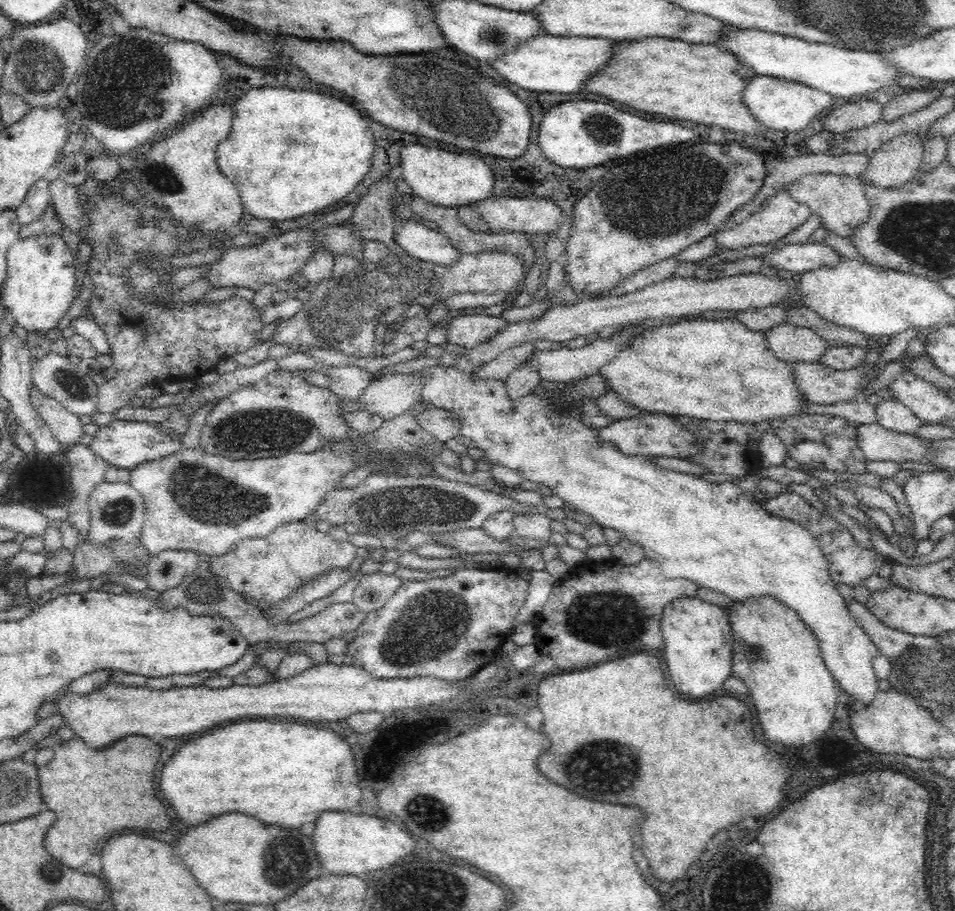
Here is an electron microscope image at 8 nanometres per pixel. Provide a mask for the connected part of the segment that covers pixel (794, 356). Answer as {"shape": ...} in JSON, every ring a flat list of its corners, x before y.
{"shape":[[782,324,763,333,772,352,788,363,818,362,830,348,828,340,808,327]]}

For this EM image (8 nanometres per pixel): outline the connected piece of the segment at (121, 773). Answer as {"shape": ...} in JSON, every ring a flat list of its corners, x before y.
{"shape":[[130,735,116,741,112,748,94,750,88,748,78,737,62,741,53,746,53,759,44,766,38,766,38,783,40,796,44,807,56,812,54,826,48,828,44,838,44,848,56,860,70,868,78,868,86,864,86,860,94,854,94,848,104,836,112,836,116,830,122,828,150,828,150,830,166,830,170,826,170,818,166,808,154,794,154,766,160,758,160,746,154,744,150,738,140,735]]}

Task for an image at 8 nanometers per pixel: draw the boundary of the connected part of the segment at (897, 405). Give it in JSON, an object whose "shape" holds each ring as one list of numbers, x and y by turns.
{"shape":[[880,399,875,405,877,410,876,422,886,430,900,433,912,433,923,422,898,399]]}

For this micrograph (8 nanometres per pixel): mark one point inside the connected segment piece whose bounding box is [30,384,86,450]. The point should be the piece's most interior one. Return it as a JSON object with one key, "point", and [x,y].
{"point":[67,428]}

